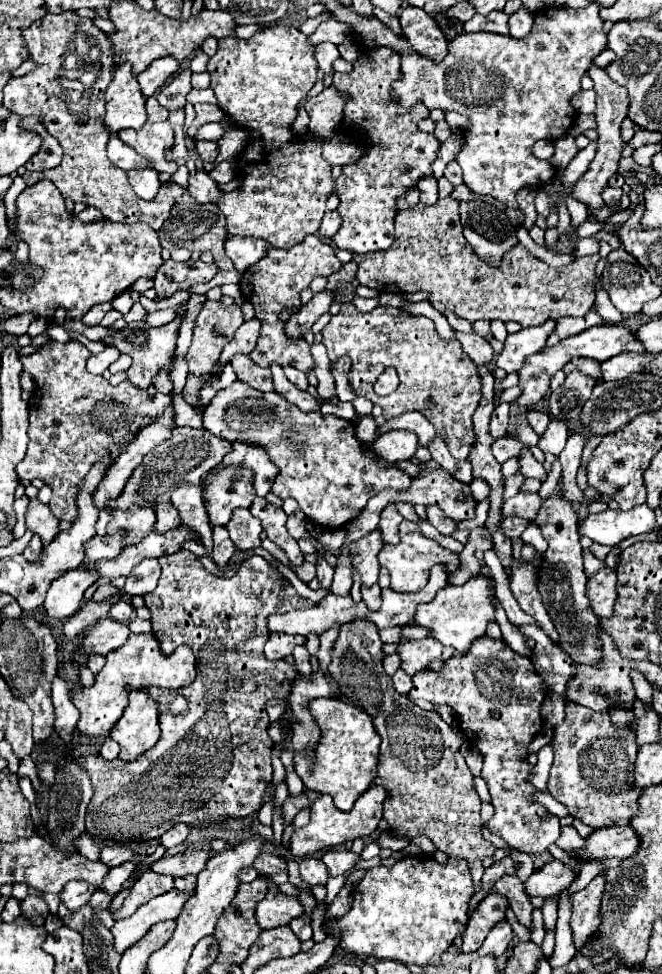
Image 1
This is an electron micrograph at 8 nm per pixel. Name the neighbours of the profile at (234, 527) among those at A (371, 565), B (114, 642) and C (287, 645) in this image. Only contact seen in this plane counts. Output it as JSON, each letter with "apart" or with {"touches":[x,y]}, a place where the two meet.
{"A":"apart","B":"apart","C":"apart"}

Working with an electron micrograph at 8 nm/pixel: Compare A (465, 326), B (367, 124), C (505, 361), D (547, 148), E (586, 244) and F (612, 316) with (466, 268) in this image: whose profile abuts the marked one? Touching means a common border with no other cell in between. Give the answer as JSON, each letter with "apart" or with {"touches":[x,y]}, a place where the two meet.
{"A":{"touches":[458,316]},"B":{"touches":[389,245]},"C":{"touches":[539,324]},"D":"apart","E":{"touches":[586,255]},"F":{"touches":[595,296]}}

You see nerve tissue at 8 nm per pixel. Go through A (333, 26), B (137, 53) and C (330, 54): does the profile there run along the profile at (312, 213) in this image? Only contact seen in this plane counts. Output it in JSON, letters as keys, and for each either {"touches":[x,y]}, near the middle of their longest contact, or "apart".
{"A":{"touches":[309,41]},"B":{"touches":[226,36]},"C":{"touches":[315,57]}}

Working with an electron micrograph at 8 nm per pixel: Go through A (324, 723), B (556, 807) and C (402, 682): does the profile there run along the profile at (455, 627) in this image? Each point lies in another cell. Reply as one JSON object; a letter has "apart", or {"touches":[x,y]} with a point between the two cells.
{"A":"apart","B":"apart","C":"apart"}

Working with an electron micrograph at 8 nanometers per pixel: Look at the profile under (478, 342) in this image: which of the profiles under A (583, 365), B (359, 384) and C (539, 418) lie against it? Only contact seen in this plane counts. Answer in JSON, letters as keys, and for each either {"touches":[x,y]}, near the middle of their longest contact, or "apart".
{"A":"apart","B":{"touches":[465,352]},"C":"apart"}

